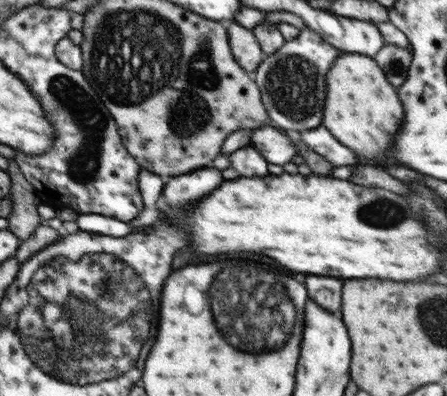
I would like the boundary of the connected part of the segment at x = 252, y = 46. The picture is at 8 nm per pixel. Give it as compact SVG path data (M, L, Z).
M235 21L227 24L229 44L234 59L244 71L252 74L266 57L254 32Z

